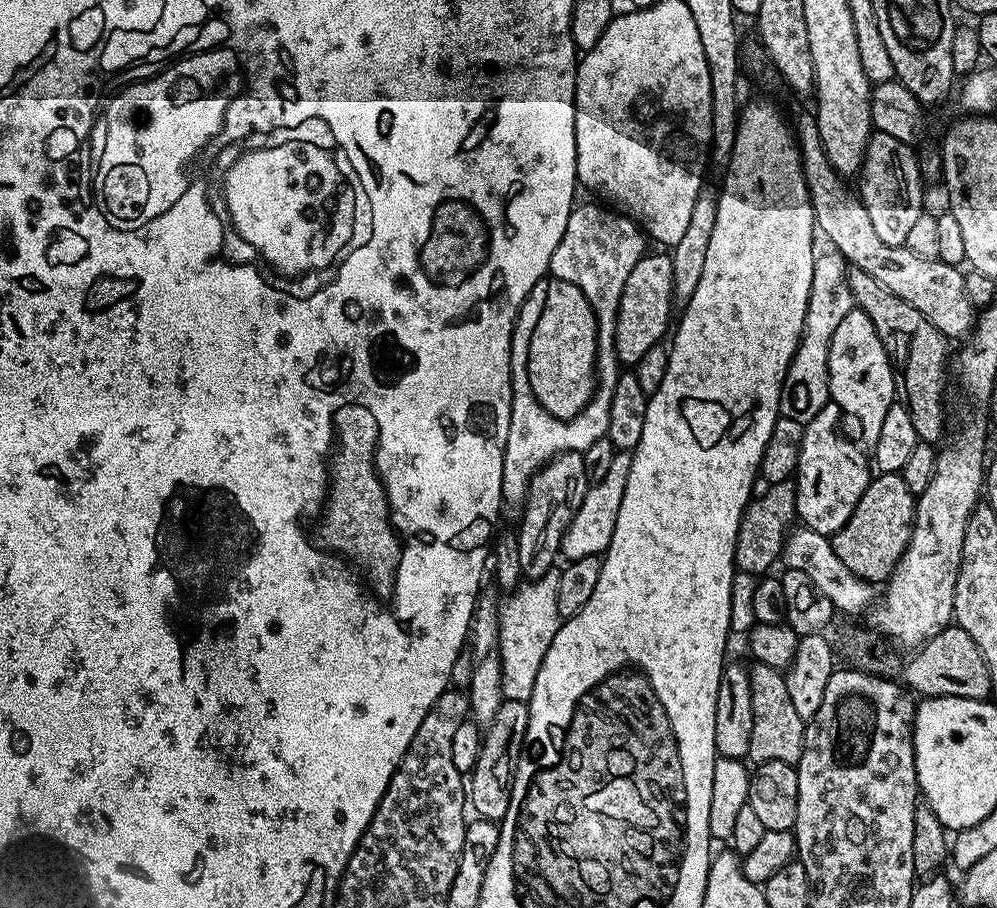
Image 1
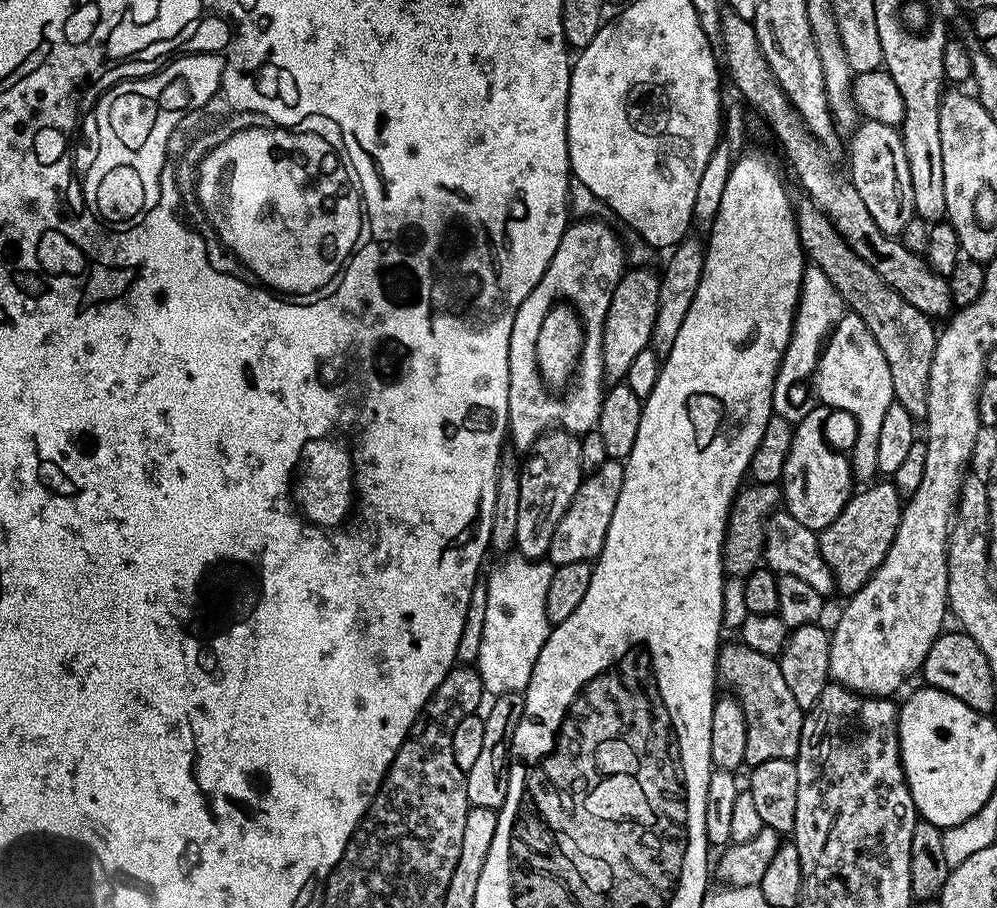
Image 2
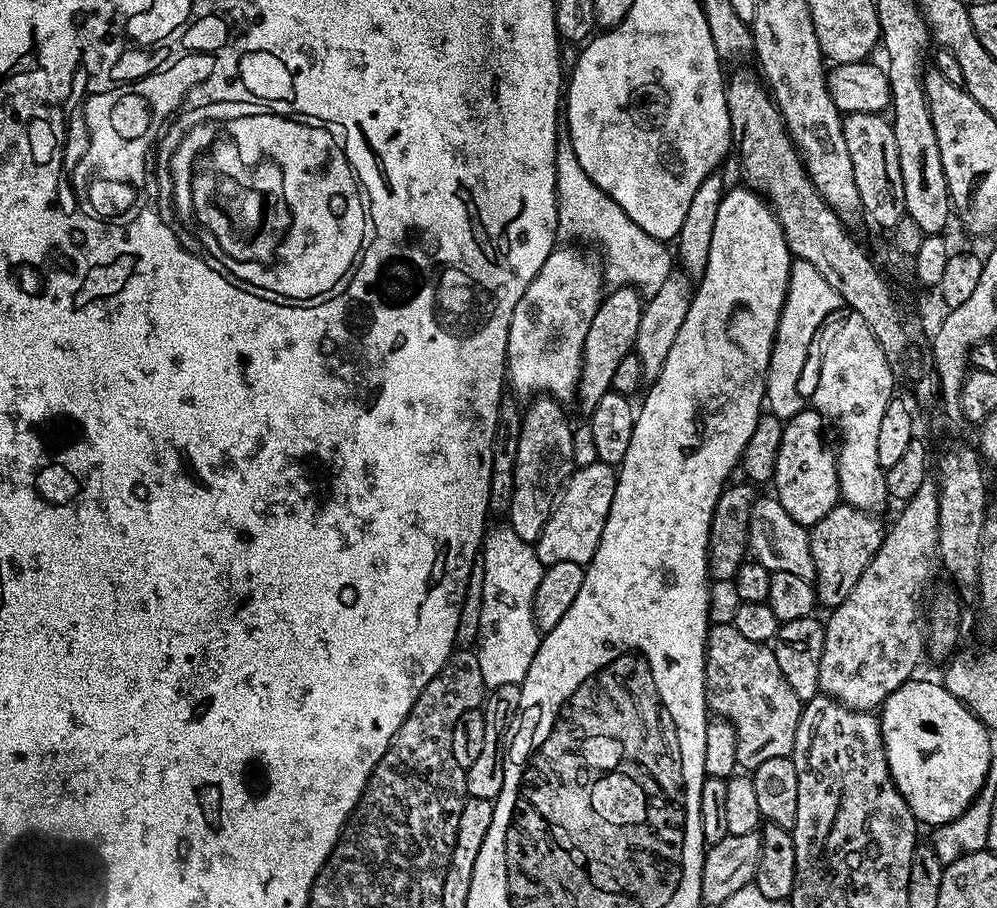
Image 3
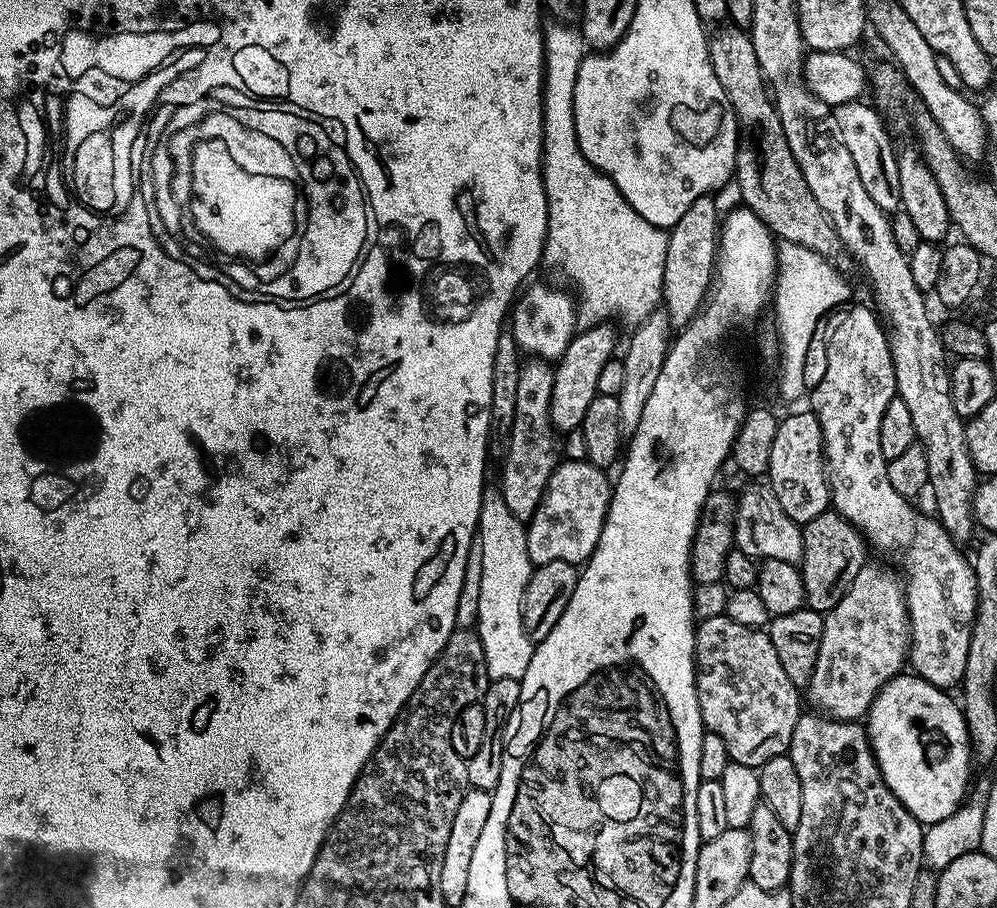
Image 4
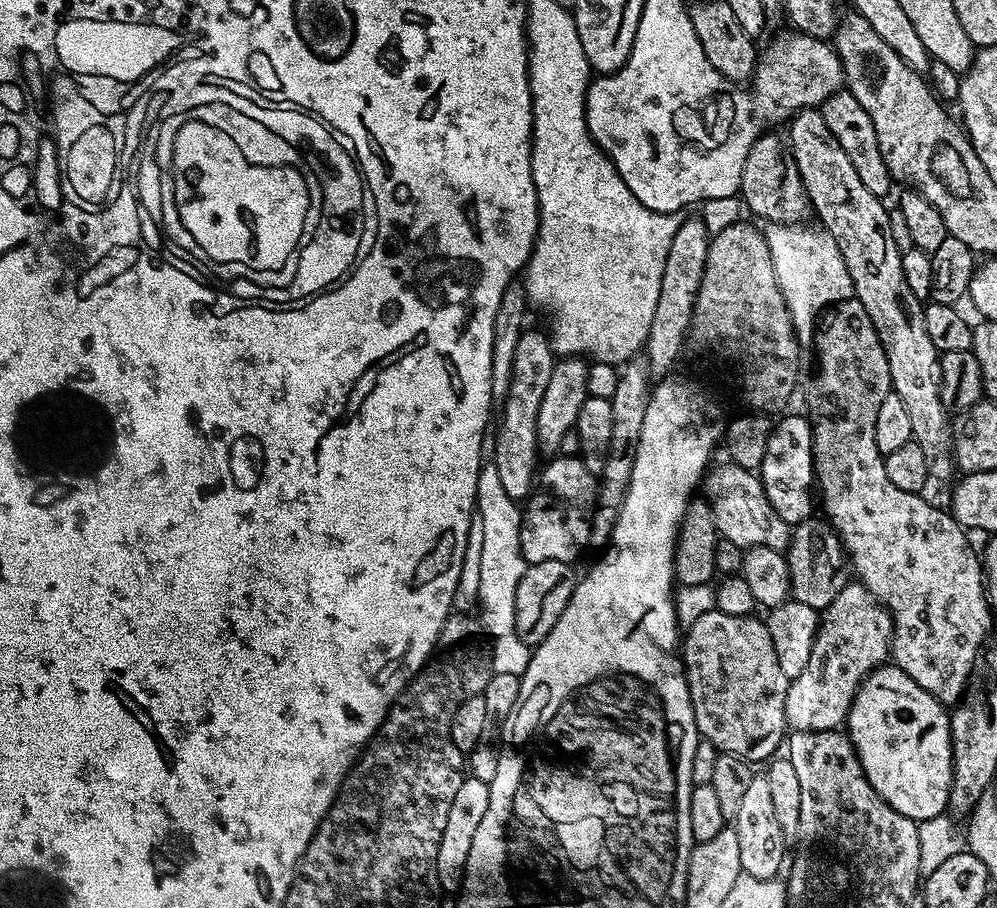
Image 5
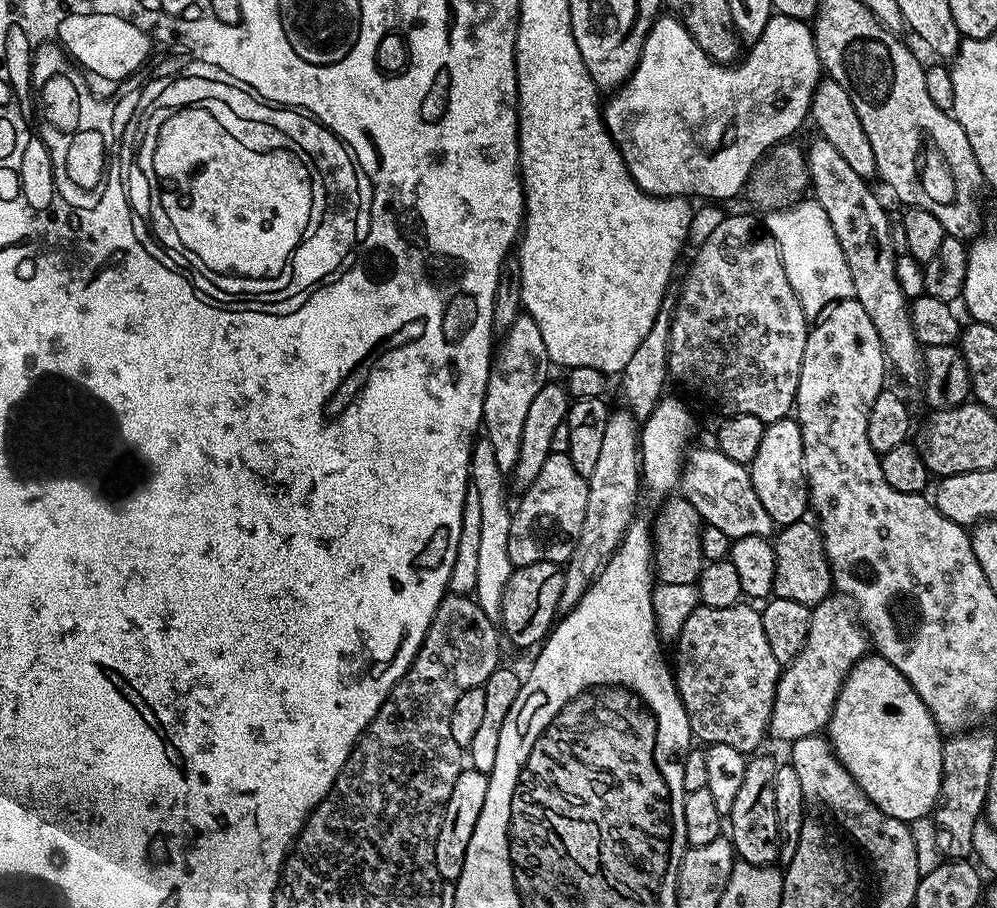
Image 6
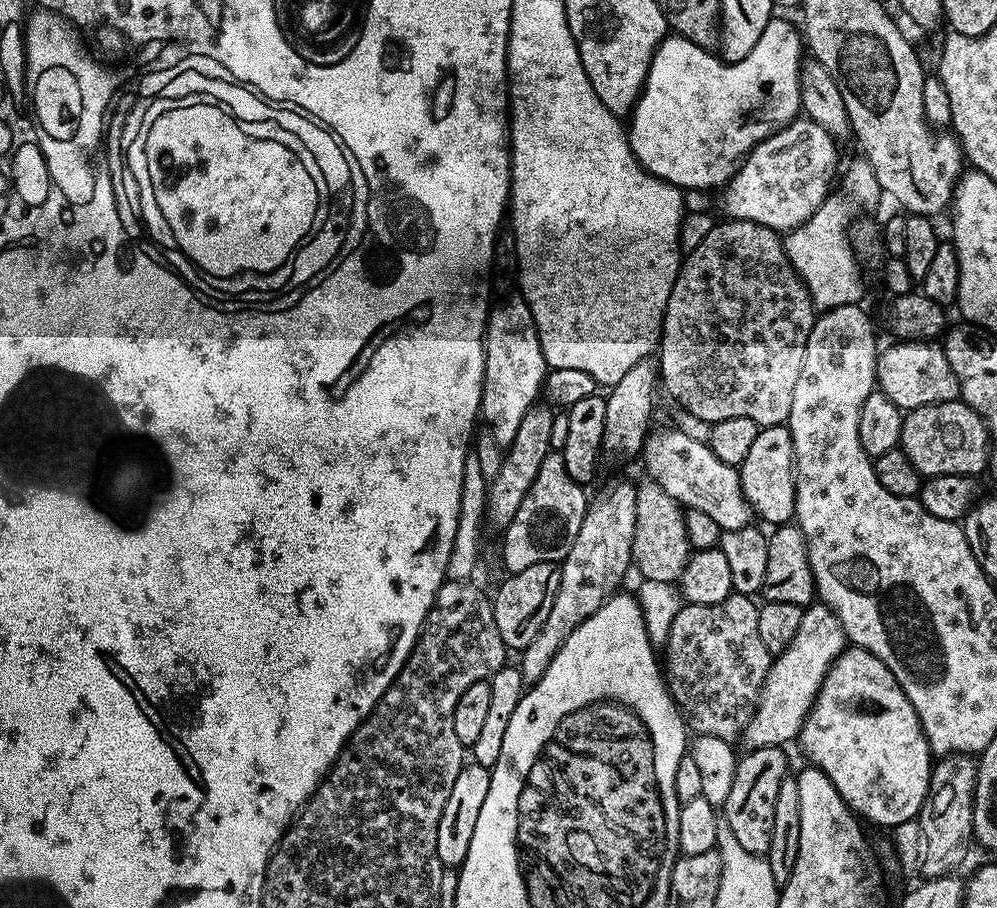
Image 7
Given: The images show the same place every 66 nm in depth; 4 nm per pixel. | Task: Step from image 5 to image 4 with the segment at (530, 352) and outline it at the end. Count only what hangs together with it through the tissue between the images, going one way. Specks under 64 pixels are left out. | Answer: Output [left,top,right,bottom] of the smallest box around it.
[498,358,562,522]

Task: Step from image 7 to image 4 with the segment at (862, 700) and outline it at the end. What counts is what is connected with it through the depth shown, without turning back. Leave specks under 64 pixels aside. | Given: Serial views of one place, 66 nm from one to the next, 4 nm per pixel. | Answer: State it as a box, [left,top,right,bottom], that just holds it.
[866,674,974,826]

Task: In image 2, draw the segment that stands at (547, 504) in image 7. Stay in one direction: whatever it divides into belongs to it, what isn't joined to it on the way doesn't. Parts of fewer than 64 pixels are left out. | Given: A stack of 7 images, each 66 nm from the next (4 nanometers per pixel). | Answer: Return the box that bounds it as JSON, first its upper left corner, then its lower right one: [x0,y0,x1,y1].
[547,459,625,566]

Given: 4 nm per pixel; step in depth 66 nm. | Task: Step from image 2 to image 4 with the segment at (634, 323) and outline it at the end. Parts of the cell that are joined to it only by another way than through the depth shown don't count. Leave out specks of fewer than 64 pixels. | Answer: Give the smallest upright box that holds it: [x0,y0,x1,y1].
[550,323,616,433]

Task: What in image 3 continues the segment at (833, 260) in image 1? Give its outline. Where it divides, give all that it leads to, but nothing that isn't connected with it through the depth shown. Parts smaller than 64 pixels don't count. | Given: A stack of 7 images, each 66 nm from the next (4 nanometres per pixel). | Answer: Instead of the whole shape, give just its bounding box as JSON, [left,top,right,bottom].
[764,259,842,422]

